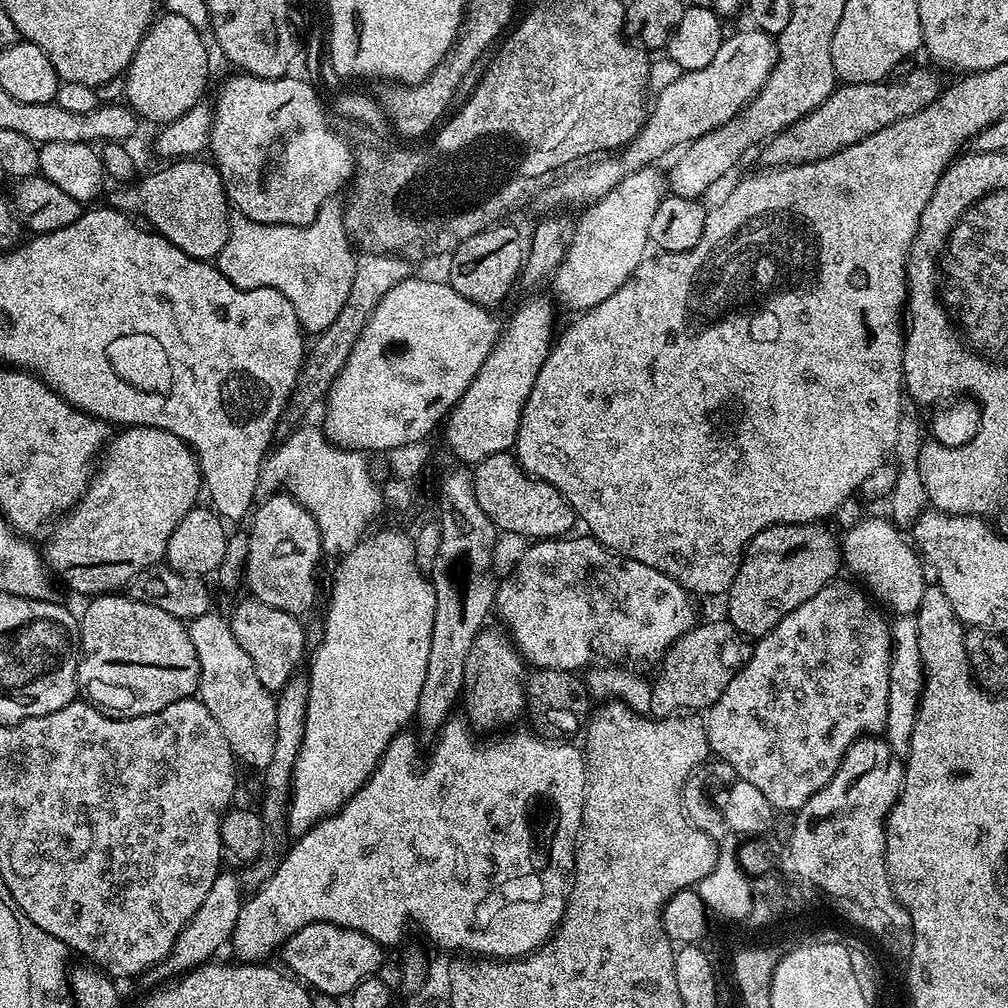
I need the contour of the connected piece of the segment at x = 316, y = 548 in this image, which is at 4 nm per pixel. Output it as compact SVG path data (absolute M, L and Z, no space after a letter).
M273 494L263 503L255 509L252 529L246 532L249 540L246 588L266 606L301 614L316 600L316 567L322 557L320 528L293 496Z

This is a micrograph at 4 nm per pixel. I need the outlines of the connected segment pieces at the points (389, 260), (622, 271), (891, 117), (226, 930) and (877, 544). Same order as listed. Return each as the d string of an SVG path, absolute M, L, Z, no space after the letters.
M380 254L375 257L376 268L357 267L354 286L350 290L350 298L346 298L346 306L338 314L334 322L324 332L315 337L316 345L311 345L310 351L304 360L303 367L296 379L296 389L292 391L292 397L288 399L288 406L284 409L284 418L278 422L275 439L282 441L292 431L294 426L301 423L300 420L316 403L327 397L332 383L338 378L346 358L350 358L350 350L354 350L354 342L358 342L360 331L366 326L369 316L376 309L376 303L391 290L400 280L409 279L409 265L403 259L393 258L391 255Z
M649 166L629 172L614 190L581 211L584 213L576 229L573 232L571 229L562 262L550 277L553 294L566 307L587 310L598 306L598 302L610 298L618 286L625 284L646 258L650 248L650 221L666 195L666 176L658 169Z
M918 66L910 74L893 79L891 82L841 83L829 94L826 102L822 102L822 106L818 106L798 122L783 128L781 132L771 137L770 143L763 149L765 158L772 166L810 164L846 146L854 146L854 142L862 142L862 138L870 138L870 134L878 134L878 130L902 118L910 118L910 114L918 114L918 110L930 106L930 102L934 102L942 91L940 76L935 72L937 69L932 68Z
M222 870L209 883L202 906L190 918L190 922L178 934L178 938L172 947L172 953L163 964L155 969L154 975L160 982L169 978L179 977L181 974L190 972L199 964L207 964L213 959L212 956L220 947L227 945L232 939L232 931L238 922L238 914L242 903L240 896L240 880L234 873Z
M868 516L862 522L858 522L858 526L843 533L842 560L846 568L857 576L855 579L881 605L889 604L896 614L915 614L920 611L920 603L926 594L925 565L917 549L909 543L906 536L904 541L904 536L905 533L897 528L892 520L884 520L882 516Z

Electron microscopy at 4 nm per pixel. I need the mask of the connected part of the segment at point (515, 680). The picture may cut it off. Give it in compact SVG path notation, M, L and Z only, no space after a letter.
M485 626L474 638L470 654L466 654L466 674L462 693L463 715L473 729L488 732L503 720L512 720L520 711L525 711L526 661L520 649L512 643L511 636L503 627Z

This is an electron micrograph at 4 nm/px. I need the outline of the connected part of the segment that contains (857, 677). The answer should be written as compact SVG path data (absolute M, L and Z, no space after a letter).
M833 582L818 590L814 598L802 602L798 610L790 610L790 614L786 614L786 618L782 618L782 622L778 622L774 630L770 630L755 641L750 662L746 662L741 672L734 674L730 686L722 690L722 698L718 698L718 702L714 702L712 707L707 709L708 720L703 721L711 755L716 756L717 761L729 764L739 779L750 782L750 786L758 786L758 790L766 794L766 798L776 810L780 808L798 810L806 802L810 802L810 798L814 798L814 794L818 794L818 790L822 790L822 786L826 786L826 782L834 778L838 766L843 762L844 755L850 750L853 742L865 734L883 733L886 726L887 691L892 658L891 627L888 620L884 621L883 614L879 612L881 609L855 583L852 583L853 585L840 583Z

